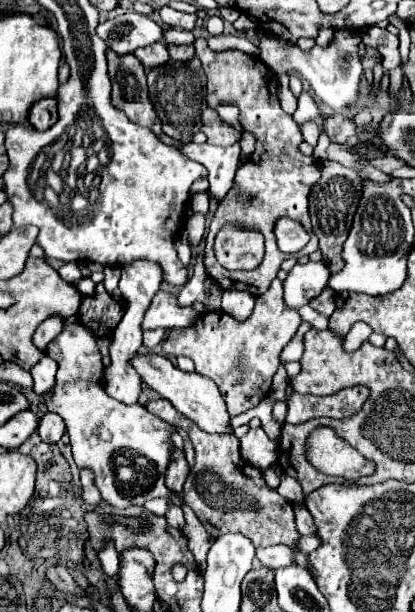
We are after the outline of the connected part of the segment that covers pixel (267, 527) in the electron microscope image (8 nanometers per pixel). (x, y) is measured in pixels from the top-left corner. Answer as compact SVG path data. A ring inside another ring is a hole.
M164 398L150 400L144 406L168 424L176 424L190 434L196 450L196 466L192 468L184 484L184 502L192 508L192 512L198 516L212 538L228 532L238 532L248 536L256 544L256 548L272 544L286 544L294 548L298 530L294 526L292 504L284 500L276 490L270 490L266 486L266 480L258 468L252 468L250 464L246 464L246 460L242 460L236 436L202 432L192 420L180 416L180 412Z

